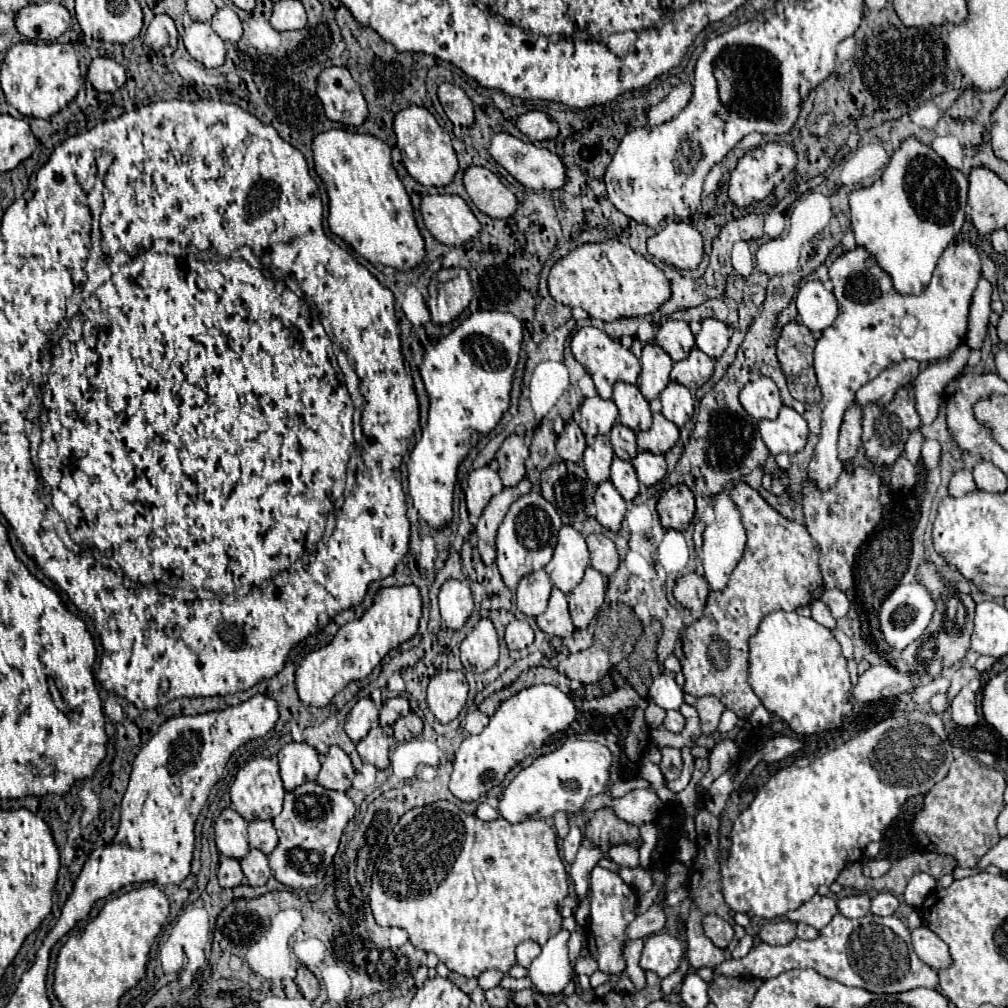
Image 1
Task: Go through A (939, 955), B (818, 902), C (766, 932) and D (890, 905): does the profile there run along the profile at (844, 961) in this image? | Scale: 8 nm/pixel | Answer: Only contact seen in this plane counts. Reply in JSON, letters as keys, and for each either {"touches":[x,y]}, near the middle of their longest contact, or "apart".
{"A":{"touches":[918,955]},"B":{"touches":[828,922]},"C":{"touches":[777,943]},"D":{"touches":[882,915]}}

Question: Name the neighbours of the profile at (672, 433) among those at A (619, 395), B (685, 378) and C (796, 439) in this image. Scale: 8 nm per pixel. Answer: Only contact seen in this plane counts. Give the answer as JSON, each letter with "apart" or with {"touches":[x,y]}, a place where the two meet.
{"A":{"touches":[649,427]},"B":"apart","C":"apart"}

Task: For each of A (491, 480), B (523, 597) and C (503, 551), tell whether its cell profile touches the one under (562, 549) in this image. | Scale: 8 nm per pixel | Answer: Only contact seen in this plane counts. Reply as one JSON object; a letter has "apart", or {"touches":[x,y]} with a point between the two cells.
{"A":"apart","B":{"touches":[549,577]},"C":{"touches":[554,546]}}

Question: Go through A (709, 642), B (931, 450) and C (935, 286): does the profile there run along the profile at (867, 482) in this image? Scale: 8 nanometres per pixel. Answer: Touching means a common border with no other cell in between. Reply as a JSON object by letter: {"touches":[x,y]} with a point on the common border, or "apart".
{"A":{"touches":[819,553]},"B":"apart","C":{"touches":[824,490]}}

